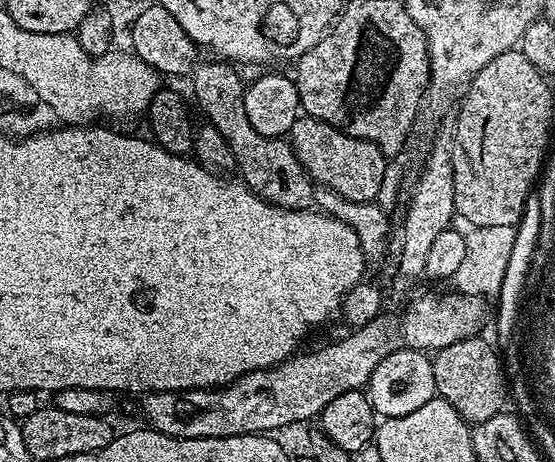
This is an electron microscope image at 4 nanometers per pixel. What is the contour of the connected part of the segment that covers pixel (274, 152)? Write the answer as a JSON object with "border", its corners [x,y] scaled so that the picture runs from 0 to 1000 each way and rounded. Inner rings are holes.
{"border":[[[407,132],[386,134],[393,136],[364,136],[351,149],[350,214],[371,247],[369,264],[393,279],[416,318],[434,394],[445,396],[479,439],[528,457],[557,450],[569,405],[559,377],[541,357],[528,318],[514,299],[476,297],[476,288],[454,279],[447,245],[440,245],[440,171],[429,165],[431,147]]]}

